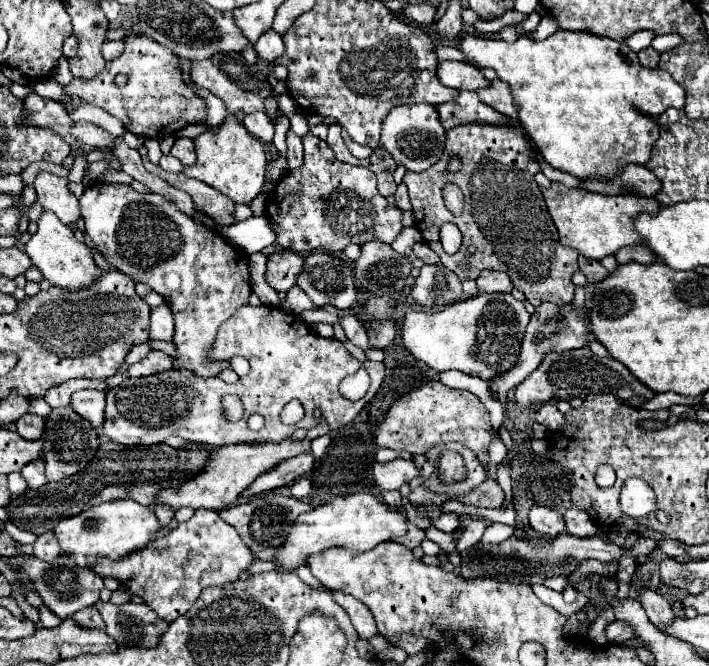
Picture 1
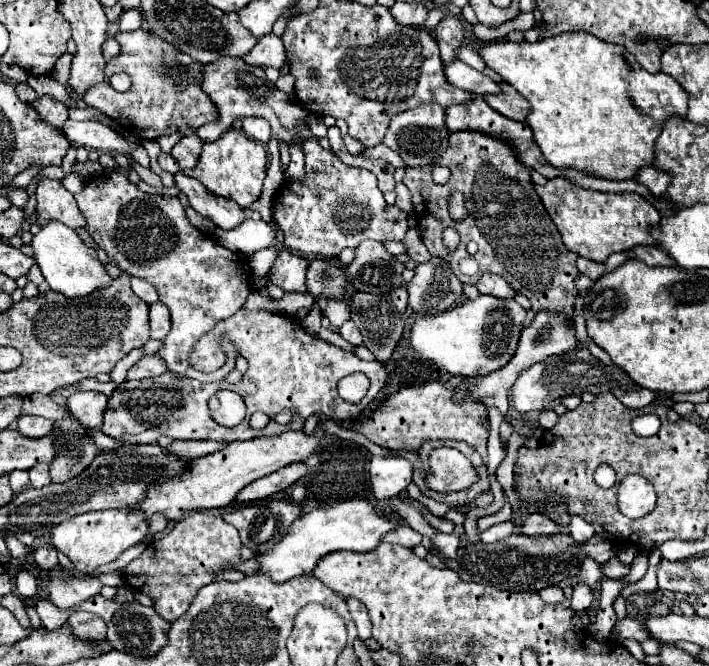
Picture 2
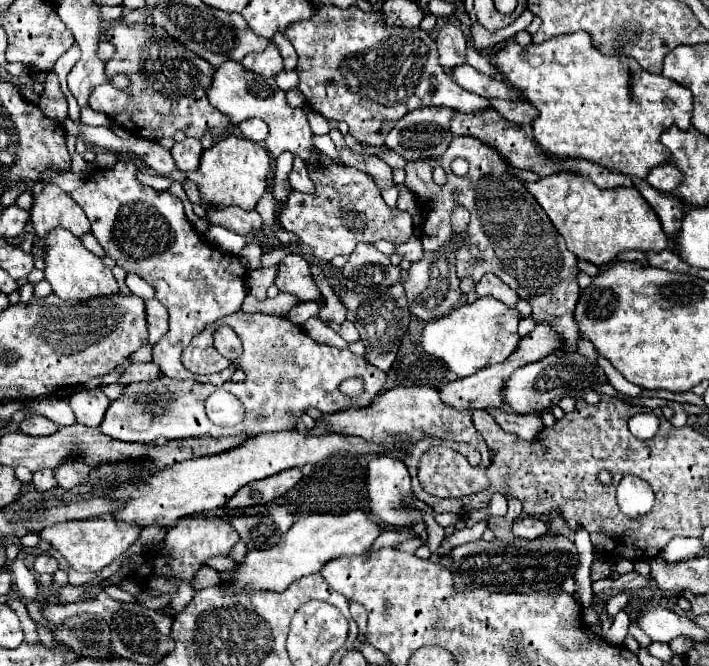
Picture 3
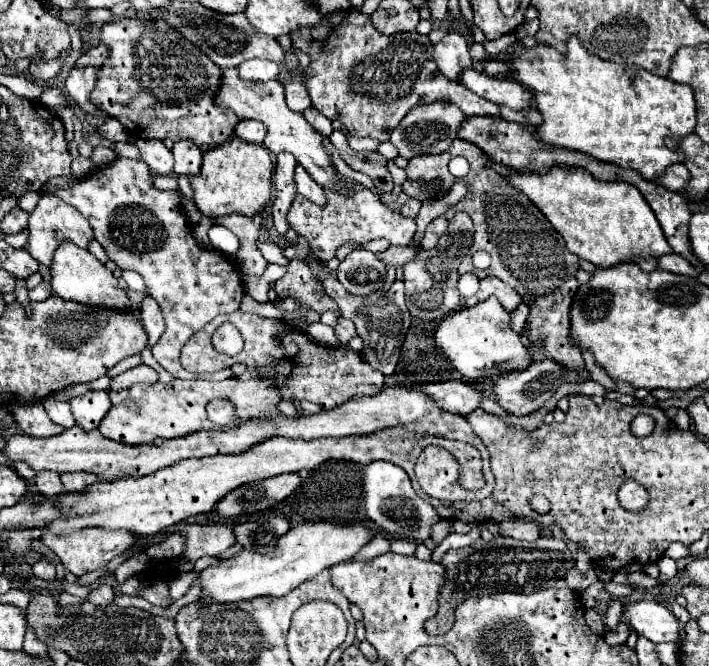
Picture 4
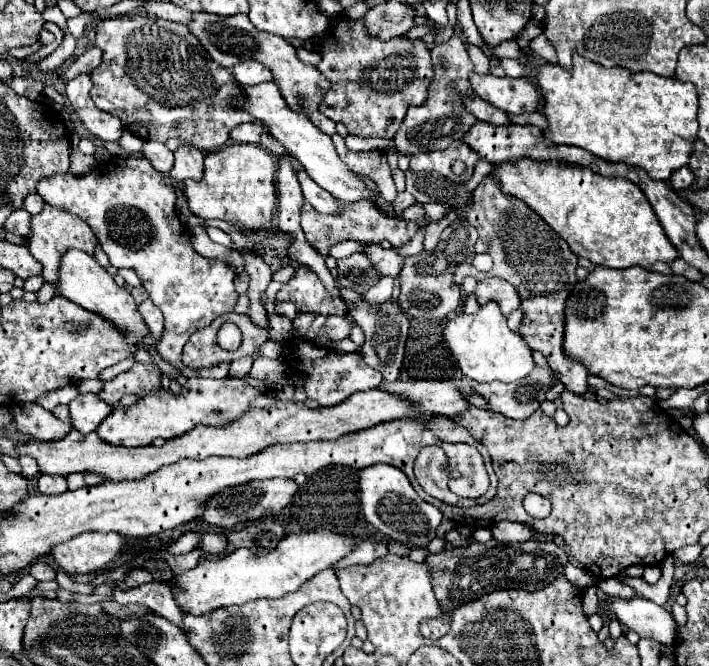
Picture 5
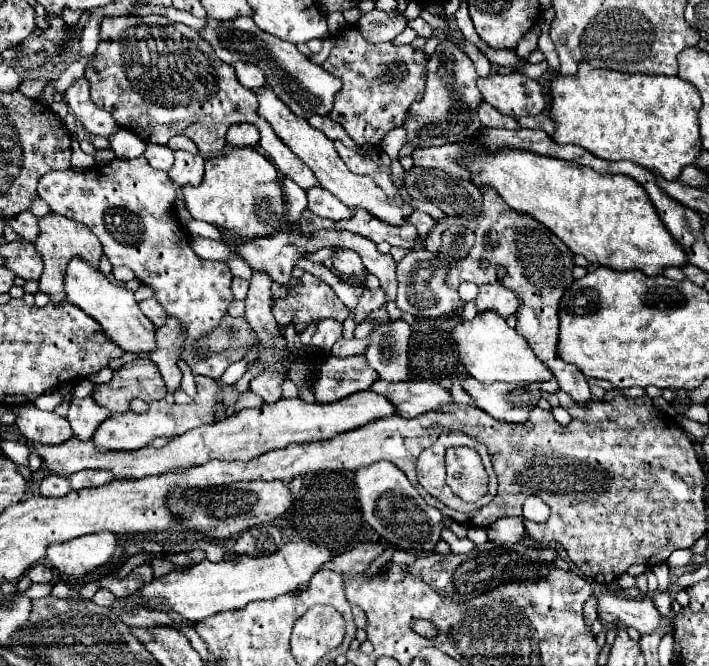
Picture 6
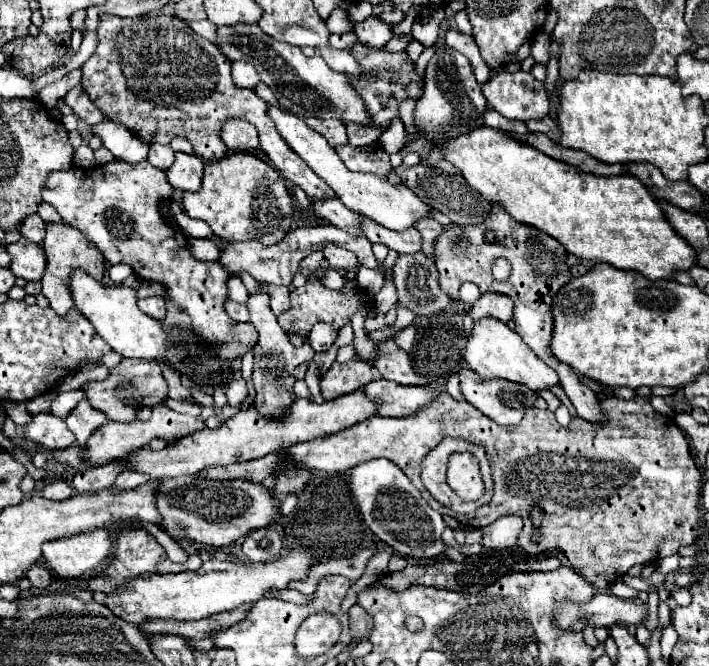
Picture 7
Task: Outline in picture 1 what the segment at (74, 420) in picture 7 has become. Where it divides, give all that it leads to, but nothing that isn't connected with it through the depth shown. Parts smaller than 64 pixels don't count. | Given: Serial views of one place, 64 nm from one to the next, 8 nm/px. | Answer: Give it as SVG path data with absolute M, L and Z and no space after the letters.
M78 390L72 394L70 404L82 418L90 420L96 428L104 422L104 390Z

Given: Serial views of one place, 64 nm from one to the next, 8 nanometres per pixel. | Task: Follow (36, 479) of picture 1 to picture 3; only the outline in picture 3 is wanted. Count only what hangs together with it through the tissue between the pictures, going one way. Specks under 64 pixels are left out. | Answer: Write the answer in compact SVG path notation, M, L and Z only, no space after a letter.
M44 468L44 470L36 470L36 472L34 472L34 478L32 478L32 484L34 484L34 488L36 488L38 492L42 492L42 490L50 490L52 486L58 486L56 480L54 480L54 472L48 470L48 468Z

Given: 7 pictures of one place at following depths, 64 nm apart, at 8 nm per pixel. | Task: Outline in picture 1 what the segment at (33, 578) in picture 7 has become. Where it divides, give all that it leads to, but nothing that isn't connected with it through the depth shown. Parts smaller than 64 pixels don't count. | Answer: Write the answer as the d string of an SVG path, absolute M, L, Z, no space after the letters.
M44 532L36 538L36 542L32 544L34 548L34 556L44 560L44 562L52 562L52 558L56 558L62 550L60 544L56 542L56 534L54 532Z

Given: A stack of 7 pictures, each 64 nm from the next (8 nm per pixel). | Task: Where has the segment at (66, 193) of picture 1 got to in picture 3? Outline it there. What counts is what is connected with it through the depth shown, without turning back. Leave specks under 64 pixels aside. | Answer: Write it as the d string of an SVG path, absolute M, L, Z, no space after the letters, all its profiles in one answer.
M50 182L44 184L42 192L36 196L34 206L30 210L30 220L34 224L36 236L40 238L56 226L70 230L78 238L90 232L90 222L82 214L80 206L72 200L72 196Z

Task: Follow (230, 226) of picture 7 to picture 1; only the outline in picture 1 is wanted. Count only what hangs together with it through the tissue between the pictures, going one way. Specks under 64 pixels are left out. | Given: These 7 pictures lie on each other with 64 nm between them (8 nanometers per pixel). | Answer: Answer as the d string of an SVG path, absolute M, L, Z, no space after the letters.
M226 116L224 122L216 126L216 130L206 130L200 136L196 136L194 144L198 160L196 164L184 166L182 170L184 174L188 174L188 178L206 182L208 186L216 188L218 192L226 194L228 198L240 204L250 204L252 198L262 192L266 164L268 164L266 148L258 138L254 138L246 130L246 126L236 116Z

